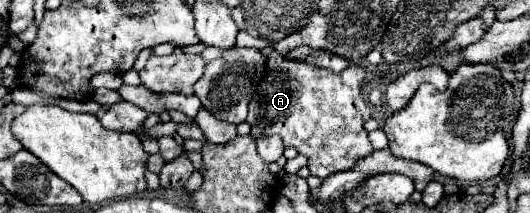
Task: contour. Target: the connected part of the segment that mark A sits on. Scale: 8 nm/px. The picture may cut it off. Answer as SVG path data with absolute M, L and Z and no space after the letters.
M272 51L250 101L250 135L256 139L278 133L284 145L292 145L298 153L308 157L310 173L320 179L326 179L336 171L352 169L358 159L368 157L368 153L374 151L368 133L364 131L364 123L372 117L372 107L362 97L364 77L366 67L360 65L350 65L344 71L334 73Z

